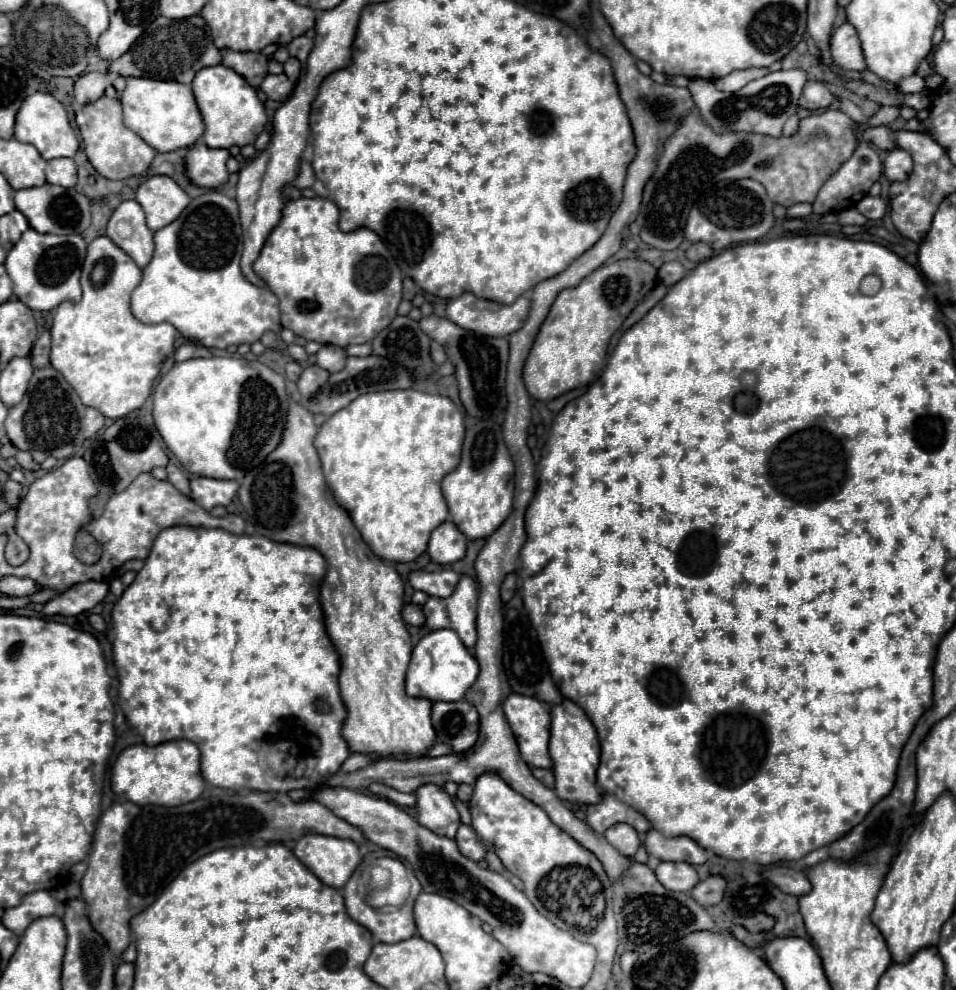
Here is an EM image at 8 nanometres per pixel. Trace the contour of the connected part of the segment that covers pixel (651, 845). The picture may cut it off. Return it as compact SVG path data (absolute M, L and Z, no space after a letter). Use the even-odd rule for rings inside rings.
M650 829L644 839L644 847L650 855L658 857L660 861L684 861L690 865L700 865L706 863L708 851L702 849L696 841L690 837L674 837L668 839L660 831Z

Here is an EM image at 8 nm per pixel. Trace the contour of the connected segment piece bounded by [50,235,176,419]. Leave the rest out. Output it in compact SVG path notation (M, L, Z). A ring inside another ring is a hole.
M96 237L88 243L86 259L82 263L82 299L78 303L62 301L56 307L52 321L50 365L64 375L82 403L112 419L120 419L144 405L164 359L174 353L176 329L170 323L146 325L130 311L130 295L140 279L142 269L130 255L126 255L110 237ZM96 267L106 267L106 281L92 281L92 271Z

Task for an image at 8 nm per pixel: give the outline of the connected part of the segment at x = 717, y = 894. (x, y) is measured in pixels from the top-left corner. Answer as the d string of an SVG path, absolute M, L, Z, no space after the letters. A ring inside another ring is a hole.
M712 875L712 877L704 879L704 881L700 881L692 889L692 897L694 897L694 901L698 905L710 907L710 905L716 905L716 903L722 901L724 889L726 889L726 881L720 875Z

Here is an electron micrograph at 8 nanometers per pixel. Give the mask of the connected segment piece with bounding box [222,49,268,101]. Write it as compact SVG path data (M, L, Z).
M226 49L222 65L230 67L238 75L242 75L258 91L258 97L262 101L266 101L266 95L260 91L260 83L268 75L268 57L264 57L262 53L252 53L252 51L242 53L242 51L230 51L230 49Z

